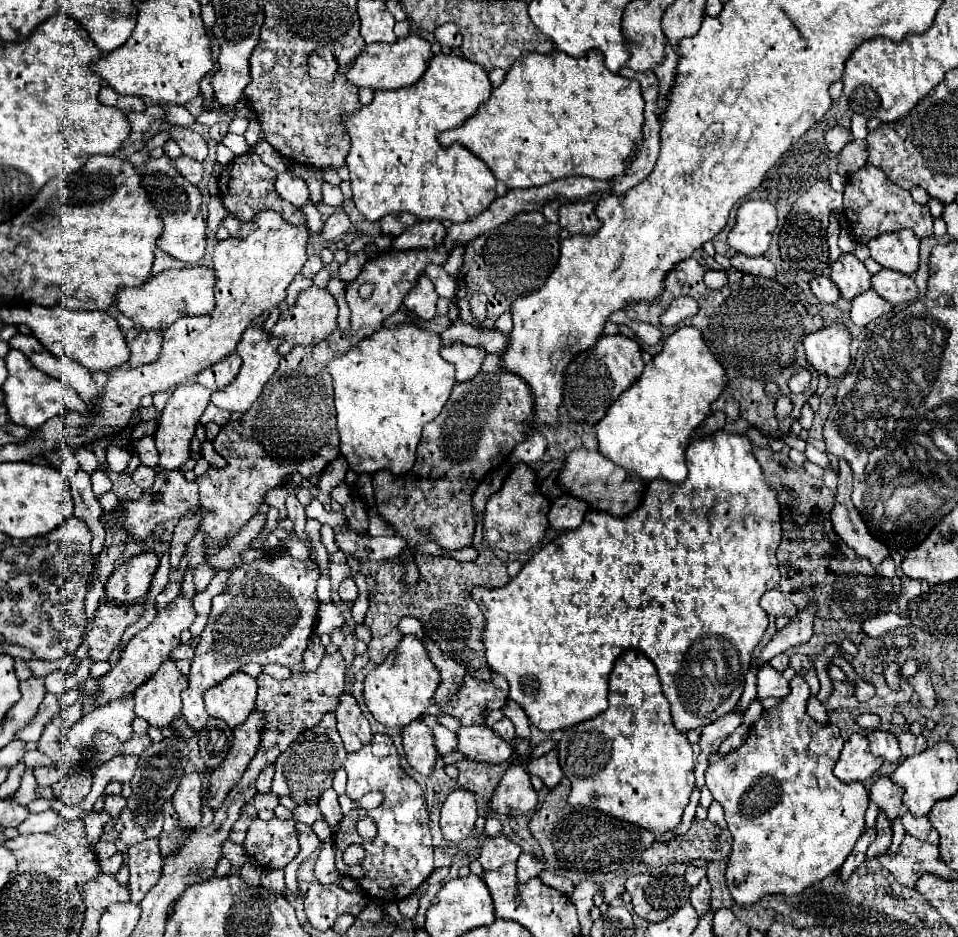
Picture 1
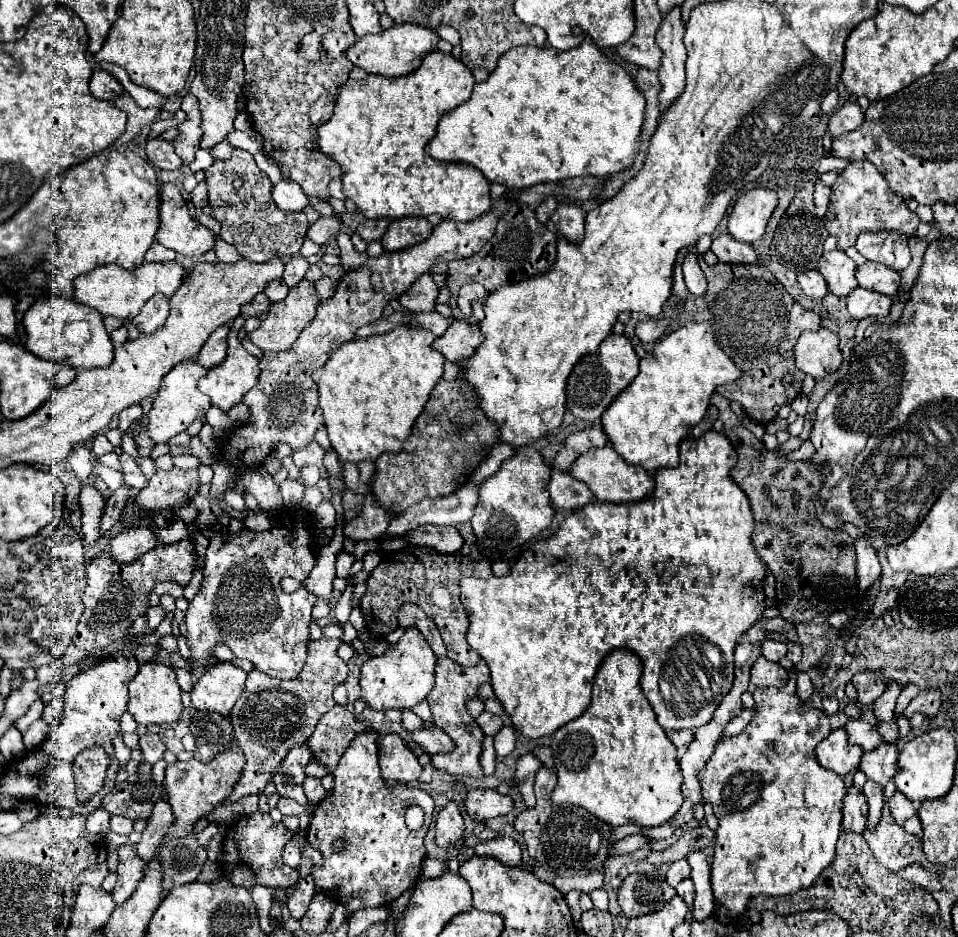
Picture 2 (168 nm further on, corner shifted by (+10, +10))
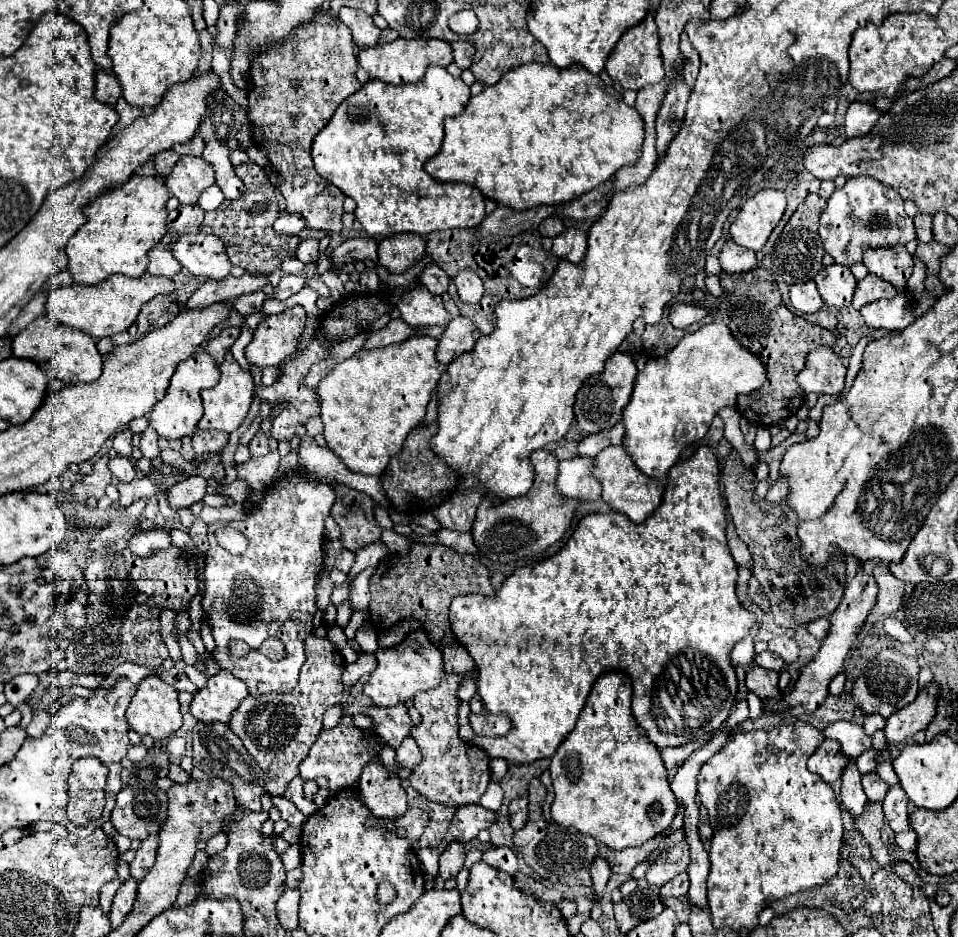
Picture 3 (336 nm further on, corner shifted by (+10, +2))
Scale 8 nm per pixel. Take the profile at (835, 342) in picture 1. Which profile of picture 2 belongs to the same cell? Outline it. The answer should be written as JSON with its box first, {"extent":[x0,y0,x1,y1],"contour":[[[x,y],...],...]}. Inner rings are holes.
{"extent":[794,328,842,380],"contour":[[[826,328],[818,332],[802,332],[794,348],[796,368],[810,374],[816,380],[836,372],[842,364],[842,352],[838,348],[838,336]]]}

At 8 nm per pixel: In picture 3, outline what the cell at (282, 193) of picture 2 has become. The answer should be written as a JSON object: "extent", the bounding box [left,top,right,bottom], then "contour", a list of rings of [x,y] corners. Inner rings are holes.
{"extent":[274,212,306,236],"contour":[[[280,212],[280,216],[274,222],[274,230],[284,236],[294,236],[300,234],[300,230],[306,226],[306,220],[302,216],[294,216],[290,212]]]}

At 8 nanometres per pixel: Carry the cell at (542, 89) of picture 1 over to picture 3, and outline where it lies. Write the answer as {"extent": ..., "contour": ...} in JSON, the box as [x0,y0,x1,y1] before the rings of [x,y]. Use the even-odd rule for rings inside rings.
{"extent":[424,64,644,210],"contour":[[[522,64],[518,68],[512,68],[512,72],[506,72],[506,76],[502,76],[502,80],[498,80],[498,84],[486,86],[478,96],[472,96],[460,116],[444,120],[444,126],[446,126],[444,144],[442,144],[440,152],[424,164],[424,170],[430,172],[430,176],[440,182],[466,182],[470,186],[476,186],[486,198],[492,198],[498,204],[510,206],[514,210],[526,210],[526,208],[534,208],[534,206],[542,206],[542,204],[564,204],[574,198],[580,198],[582,194],[590,192],[598,184],[604,184],[622,166],[636,162],[636,156],[640,152],[638,148],[644,140],[644,126],[642,124],[644,122],[638,116],[636,108],[628,106],[626,102],[620,102],[614,88],[606,86],[598,74],[588,72],[584,66],[572,64],[568,68],[558,68],[554,64]]]}

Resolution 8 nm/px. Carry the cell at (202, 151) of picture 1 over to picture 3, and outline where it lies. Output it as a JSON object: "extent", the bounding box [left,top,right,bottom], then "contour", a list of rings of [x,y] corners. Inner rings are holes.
{"extent":[166,156,214,204],"contour":[[[180,156],[178,164],[166,178],[168,190],[180,200],[180,204],[194,204],[204,188],[214,182],[214,170],[202,156]]]}

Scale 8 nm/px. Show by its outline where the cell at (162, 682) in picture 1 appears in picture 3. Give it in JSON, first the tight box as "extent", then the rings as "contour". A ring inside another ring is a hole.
{"extent":[126,676,182,740],"contour":[[[158,676],[144,678],[126,708],[126,720],[134,732],[150,734],[154,740],[174,736],[182,726],[178,690]]]}

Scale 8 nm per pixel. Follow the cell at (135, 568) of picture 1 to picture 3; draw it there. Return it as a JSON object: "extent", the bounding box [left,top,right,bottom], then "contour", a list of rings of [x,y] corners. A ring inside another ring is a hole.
{"extent":[128,528,170,558],"contour":[[[154,528],[154,530],[148,530],[148,532],[138,530],[130,538],[128,546],[130,546],[130,552],[134,552],[136,556],[148,558],[162,548],[170,548],[170,536],[168,536],[166,528]]]}

